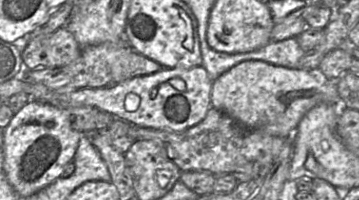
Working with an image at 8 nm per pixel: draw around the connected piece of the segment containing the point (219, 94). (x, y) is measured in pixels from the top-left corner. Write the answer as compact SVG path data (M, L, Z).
M262 60L235 65L212 83L212 107L226 113L248 130L264 130L282 138L293 138L303 116L321 103L343 109L337 79L327 78L319 68L290 69Z

